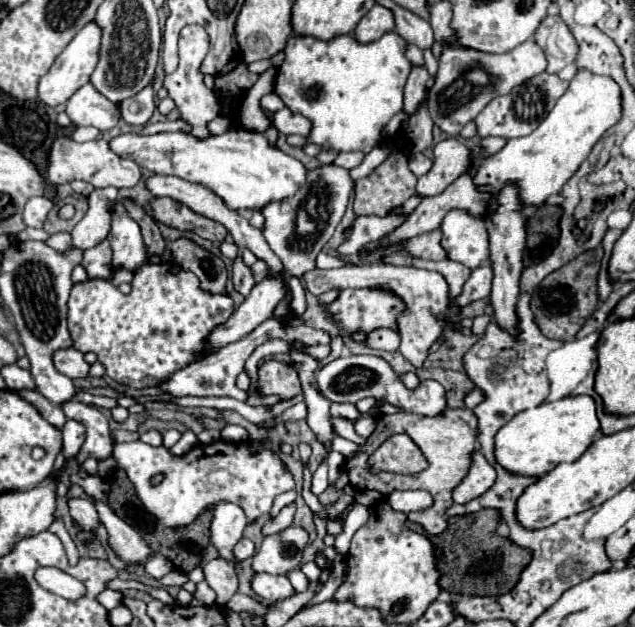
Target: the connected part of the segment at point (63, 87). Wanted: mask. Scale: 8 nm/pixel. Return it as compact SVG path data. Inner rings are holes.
M89 22L79 34L67 44L67 48L55 58L53 66L47 70L45 76L41 76L37 92L39 100L47 106L59 106L65 104L83 84L89 82L91 70L95 70L95 58L99 58L99 26L95 22Z

